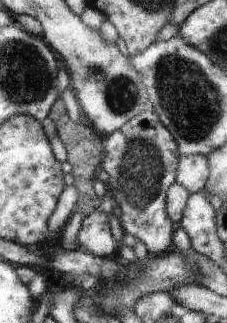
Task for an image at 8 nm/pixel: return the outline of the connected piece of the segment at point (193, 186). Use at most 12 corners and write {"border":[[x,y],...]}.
{"border":[[180,155],[177,182],[190,193],[209,178],[207,155]]}

